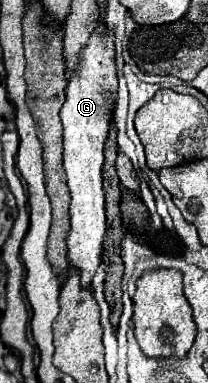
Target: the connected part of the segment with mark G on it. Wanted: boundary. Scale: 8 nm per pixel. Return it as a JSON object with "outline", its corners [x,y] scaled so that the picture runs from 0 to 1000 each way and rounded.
{"outline":[[[471,68],[423,104],[423,120],[385,136],[385,172],[327,209],[317,266],[288,287],[308,329],[308,444],[337,496],[337,601],[327,601],[327,684],[394,721],[404,752],[433,747],[490,684],[490,621],[510,611],[500,564],[500,496],[490,496],[490,428],[500,371],[519,360],[519,324],[548,303],[567,204],[548,172],[538,89],[510,68]]]}

